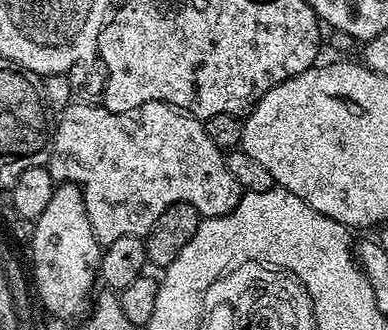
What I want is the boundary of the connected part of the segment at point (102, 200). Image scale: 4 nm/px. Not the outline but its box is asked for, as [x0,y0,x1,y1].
[51,101,243,246]

